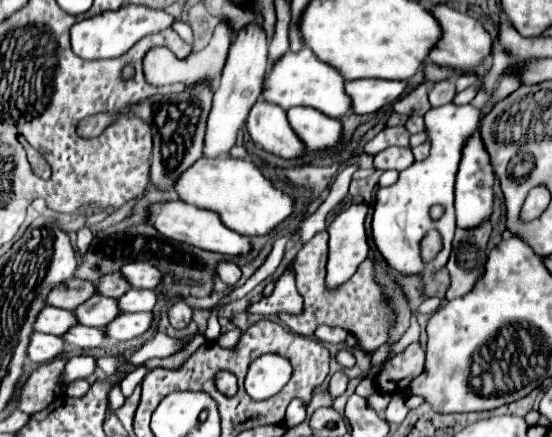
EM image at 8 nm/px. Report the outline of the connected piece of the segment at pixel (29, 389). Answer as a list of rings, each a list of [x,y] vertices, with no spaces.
[[[54,358],[52,362],[40,364],[20,388],[16,408],[24,414],[36,414],[48,408],[54,396],[64,388],[64,382],[60,378],[66,362],[68,358]]]

